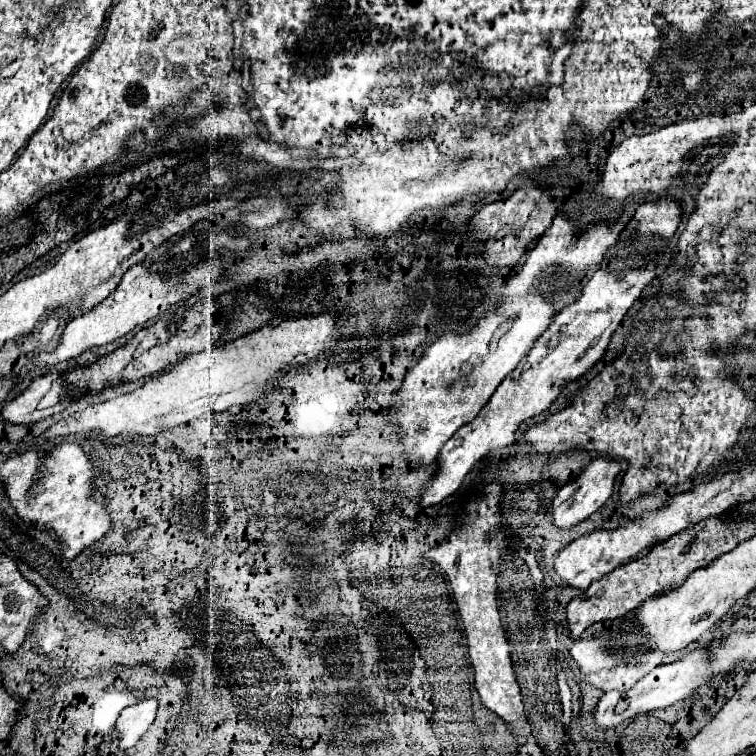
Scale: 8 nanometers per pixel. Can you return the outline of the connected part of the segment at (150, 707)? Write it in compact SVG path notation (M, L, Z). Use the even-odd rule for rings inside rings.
M145 697L143 701L127 707L121 713L121 717L117 719L117 747L121 751L133 747L143 737L143 733L155 719L157 705L157 697Z

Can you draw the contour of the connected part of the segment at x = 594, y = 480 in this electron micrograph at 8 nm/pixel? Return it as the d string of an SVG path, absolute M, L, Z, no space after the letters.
M597 457L585 469L581 469L579 473L575 473L573 479L559 489L557 497L551 503L553 525L557 529L571 529L573 525L577 525L583 519L587 519L591 513L595 513L599 507L603 507L603 503L613 493L613 481L615 481L615 477L617 477L619 471L621 471L621 465L617 461L609 461L609 459Z

